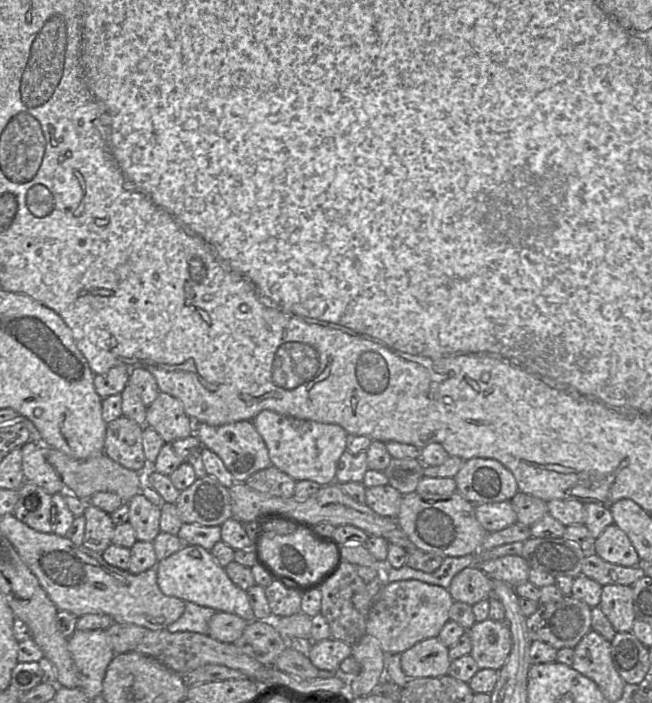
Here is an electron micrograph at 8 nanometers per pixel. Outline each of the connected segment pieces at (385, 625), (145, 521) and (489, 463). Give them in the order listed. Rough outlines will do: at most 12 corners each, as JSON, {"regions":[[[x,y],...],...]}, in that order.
{"regions":[[[385,584],[366,634],[386,654],[437,637],[450,620],[448,589]],[[141,493],[132,497],[128,522],[137,540],[161,532],[160,507]],[[490,458],[464,461],[457,491],[475,505],[509,501],[512,472]]]}

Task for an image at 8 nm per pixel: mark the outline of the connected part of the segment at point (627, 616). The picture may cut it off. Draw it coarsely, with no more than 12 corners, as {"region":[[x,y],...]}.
{"region":[[602,586],[599,606],[616,633],[635,621],[632,586]]}

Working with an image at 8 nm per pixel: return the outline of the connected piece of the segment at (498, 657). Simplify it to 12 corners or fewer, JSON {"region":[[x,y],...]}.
{"region":[[505,620],[476,622],[469,633],[478,667],[499,671],[512,650]]}

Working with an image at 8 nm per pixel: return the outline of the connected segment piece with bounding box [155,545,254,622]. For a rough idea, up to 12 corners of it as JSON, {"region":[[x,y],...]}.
{"region":[[210,551],[156,564],[163,594],[254,620],[247,592]]}

